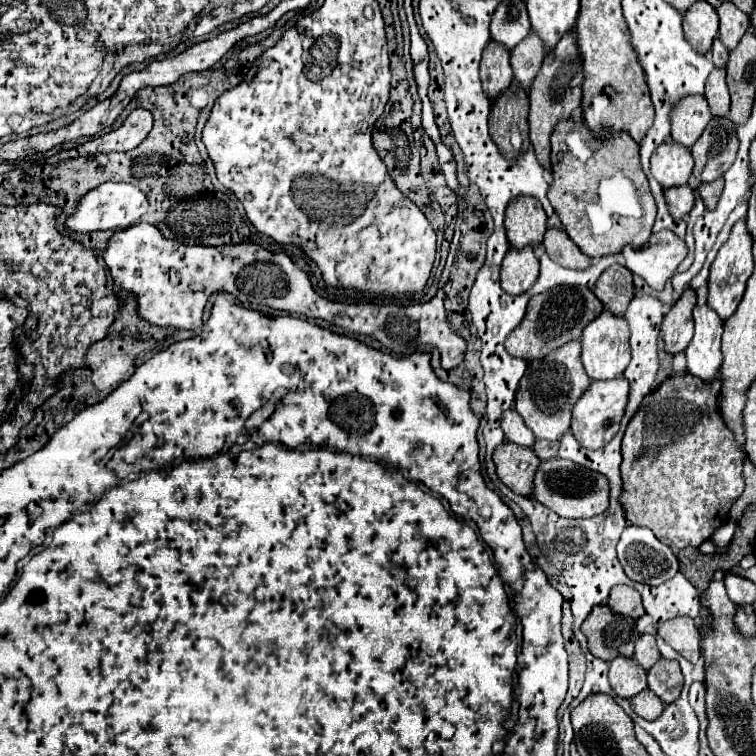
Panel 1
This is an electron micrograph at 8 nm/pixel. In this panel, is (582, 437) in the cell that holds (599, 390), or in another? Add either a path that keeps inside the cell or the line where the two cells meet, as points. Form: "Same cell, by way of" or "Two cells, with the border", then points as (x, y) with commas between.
Same cell, by way of (595, 393), (586, 417), (588, 432)

